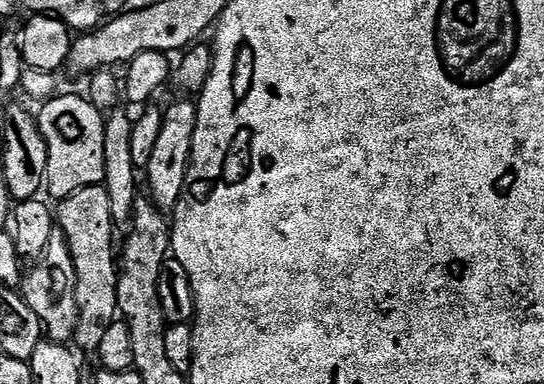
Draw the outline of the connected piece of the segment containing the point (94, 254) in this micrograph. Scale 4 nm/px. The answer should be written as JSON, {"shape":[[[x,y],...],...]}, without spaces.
{"shape":[[[102,186],[83,188],[73,196],[67,196],[59,201],[58,227],[68,238],[70,254],[74,258],[74,270],[76,271],[78,330],[74,337],[74,344],[81,353],[96,354],[100,351],[102,337],[105,336],[106,330],[110,330],[110,326],[118,318],[116,307],[118,256],[117,253],[112,253],[114,225],[110,214],[108,191]]]}

